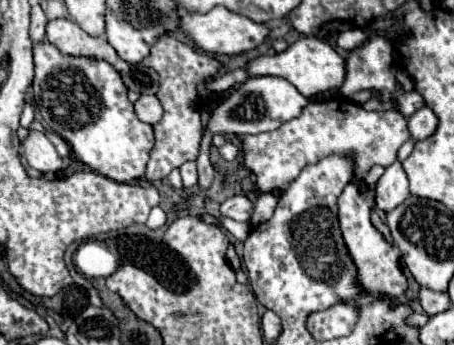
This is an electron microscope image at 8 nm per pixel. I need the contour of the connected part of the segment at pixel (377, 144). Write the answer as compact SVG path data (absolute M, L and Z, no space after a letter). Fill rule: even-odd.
M347 97L309 103L299 117L283 123L275 131L239 135L243 145L243 165L257 177L257 187L263 193L269 193L273 187L285 189L305 165L317 163L327 155L355 155L353 171L363 179L373 165L389 167L407 139L411 139L407 119L397 109L365 111Z

